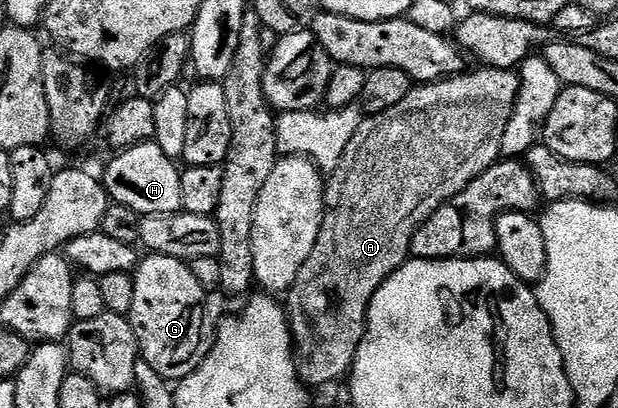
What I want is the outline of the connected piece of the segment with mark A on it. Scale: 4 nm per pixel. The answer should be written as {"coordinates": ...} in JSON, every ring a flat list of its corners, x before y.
{"coordinates":[[481,66,480,71,465,70,458,75,449,75,447,79,440,79,436,83,421,83,413,86,412,90,394,105,394,109,386,109,381,115,369,115,361,118,354,137,350,137,350,145,346,145,346,153,338,161,338,165,327,176,324,188,324,216,318,233,318,241,294,285,286,292,286,314,288,325,292,328,292,342,294,344,294,358,296,361,296,374,300,376,300,382,309,388,320,387,323,383,332,383,335,379,343,380,349,374,352,359,356,356,356,350,360,344,360,338,364,336,364,325,368,318,368,306,374,297,374,293,389,279,393,273,401,267,409,258,412,234,426,222,443,203,452,199,470,181,474,181,483,171,490,169,498,161,500,138,506,129,506,121,512,115,512,106,516,103,516,94,520,91,520,79,515,70,503,71,497,67]]}

